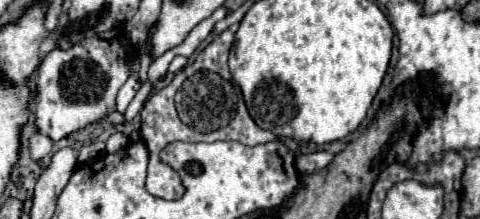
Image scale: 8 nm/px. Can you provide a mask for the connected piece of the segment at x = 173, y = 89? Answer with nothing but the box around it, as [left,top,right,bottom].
[142,29,276,199]

